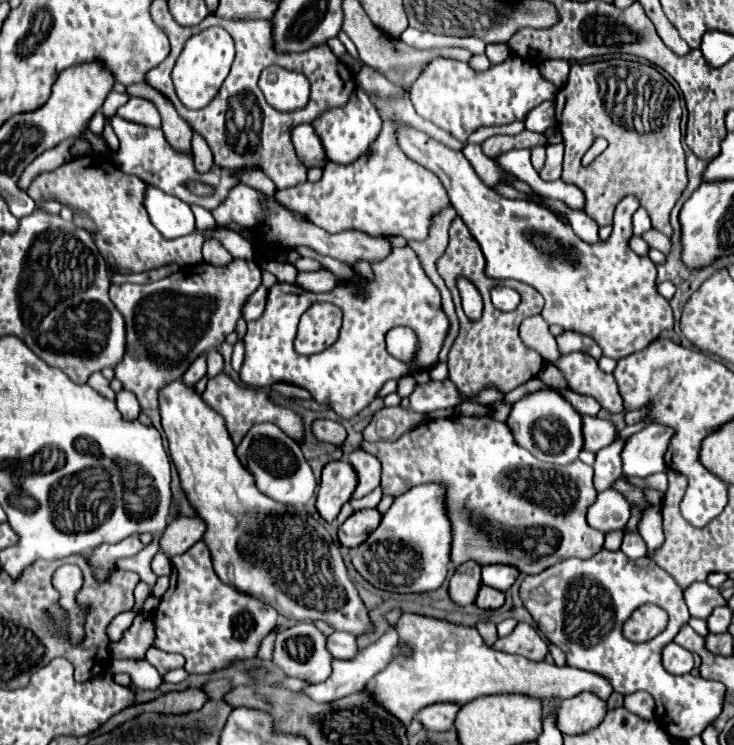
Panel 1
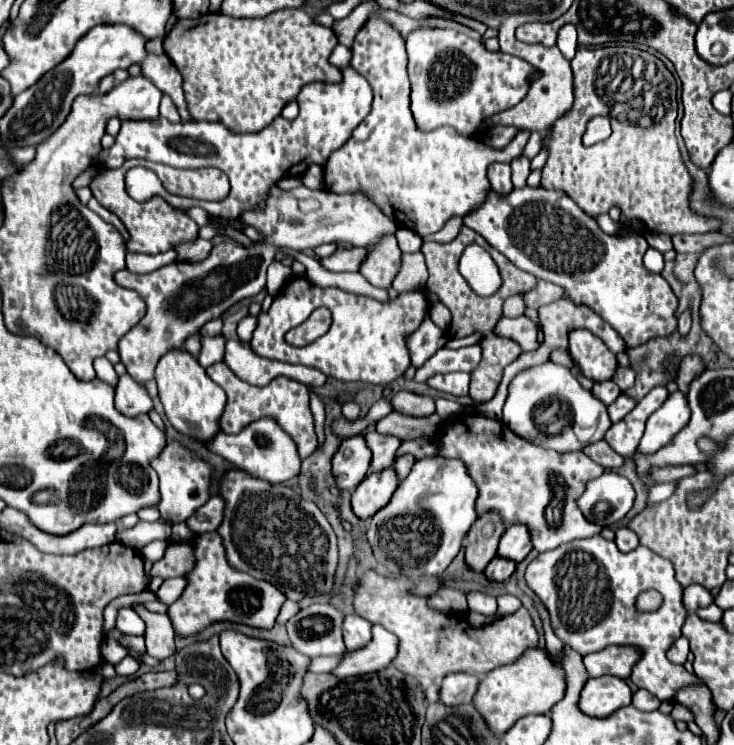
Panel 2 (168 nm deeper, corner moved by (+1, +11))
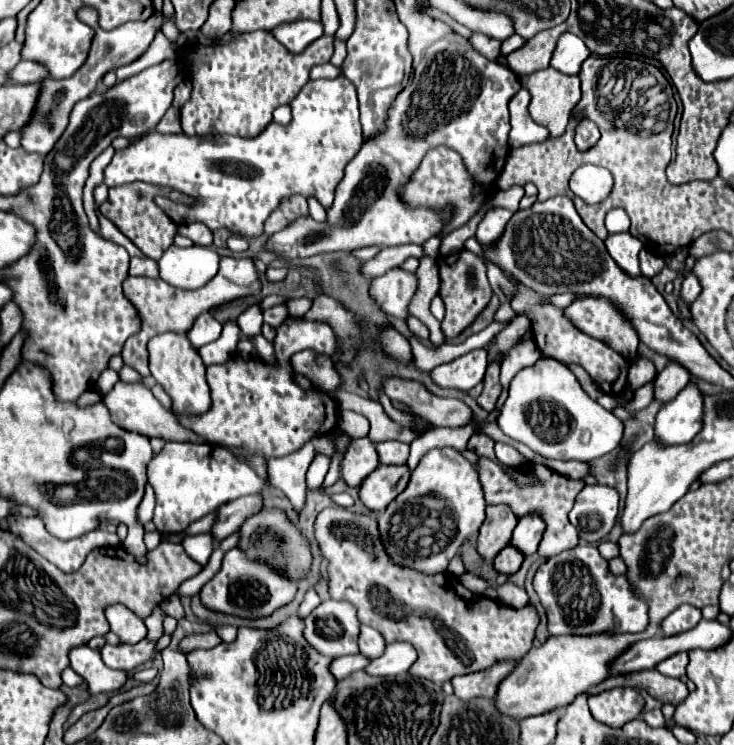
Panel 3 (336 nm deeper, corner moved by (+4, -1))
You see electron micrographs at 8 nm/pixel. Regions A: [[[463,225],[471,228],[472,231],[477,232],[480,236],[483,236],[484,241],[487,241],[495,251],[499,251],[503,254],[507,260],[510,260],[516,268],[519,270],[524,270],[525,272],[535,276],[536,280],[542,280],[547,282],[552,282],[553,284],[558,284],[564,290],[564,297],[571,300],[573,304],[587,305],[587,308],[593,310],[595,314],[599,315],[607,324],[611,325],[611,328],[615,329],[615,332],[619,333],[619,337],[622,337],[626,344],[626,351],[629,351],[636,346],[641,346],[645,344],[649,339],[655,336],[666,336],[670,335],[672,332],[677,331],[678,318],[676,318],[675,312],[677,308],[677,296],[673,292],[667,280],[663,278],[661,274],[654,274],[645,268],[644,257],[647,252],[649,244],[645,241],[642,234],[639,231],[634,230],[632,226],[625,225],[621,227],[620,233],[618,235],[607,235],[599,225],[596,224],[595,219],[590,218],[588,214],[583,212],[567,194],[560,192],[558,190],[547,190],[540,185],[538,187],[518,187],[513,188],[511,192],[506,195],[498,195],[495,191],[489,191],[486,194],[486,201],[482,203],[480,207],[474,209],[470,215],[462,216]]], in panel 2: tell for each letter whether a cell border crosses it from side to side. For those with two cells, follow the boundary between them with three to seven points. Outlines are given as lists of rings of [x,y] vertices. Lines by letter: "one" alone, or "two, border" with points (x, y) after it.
A: one

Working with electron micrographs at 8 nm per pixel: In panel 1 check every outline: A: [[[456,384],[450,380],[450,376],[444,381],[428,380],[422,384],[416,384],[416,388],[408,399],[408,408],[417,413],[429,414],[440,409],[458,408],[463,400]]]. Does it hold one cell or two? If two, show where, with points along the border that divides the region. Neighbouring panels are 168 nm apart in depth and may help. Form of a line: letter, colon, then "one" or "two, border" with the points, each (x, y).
A: one

